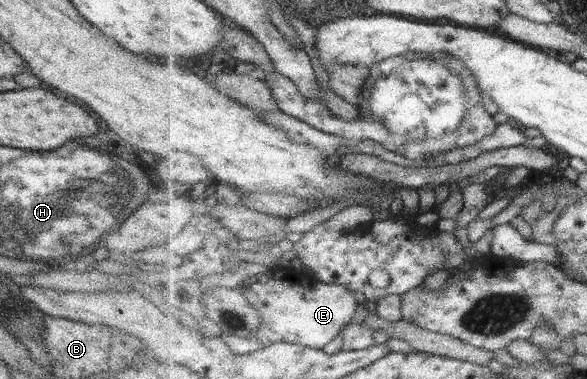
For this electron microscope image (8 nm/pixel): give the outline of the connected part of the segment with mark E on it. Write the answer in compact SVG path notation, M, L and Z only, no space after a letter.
M276 267L265 274L256 274L238 289L263 313L263 326L254 337L221 334L220 338L238 355L254 353L282 342L322 350L343 333L356 317L362 301L359 293L346 286L324 283L297 267Z

